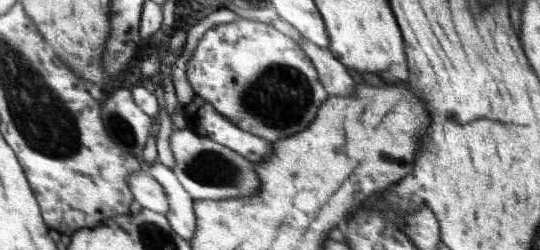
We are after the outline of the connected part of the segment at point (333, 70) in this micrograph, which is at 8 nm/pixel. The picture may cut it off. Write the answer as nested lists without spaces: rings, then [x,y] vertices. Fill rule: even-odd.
[[[307,38],[297,41],[304,55],[309,57],[317,71],[319,83],[328,95],[351,95],[355,81],[349,71],[326,49]]]

